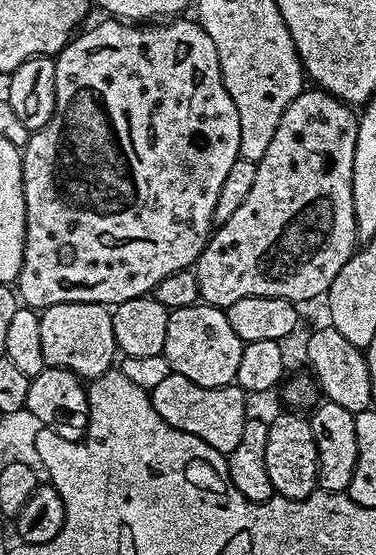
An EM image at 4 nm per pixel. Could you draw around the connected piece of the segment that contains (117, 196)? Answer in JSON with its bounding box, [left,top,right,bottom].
[16,17,240,309]

